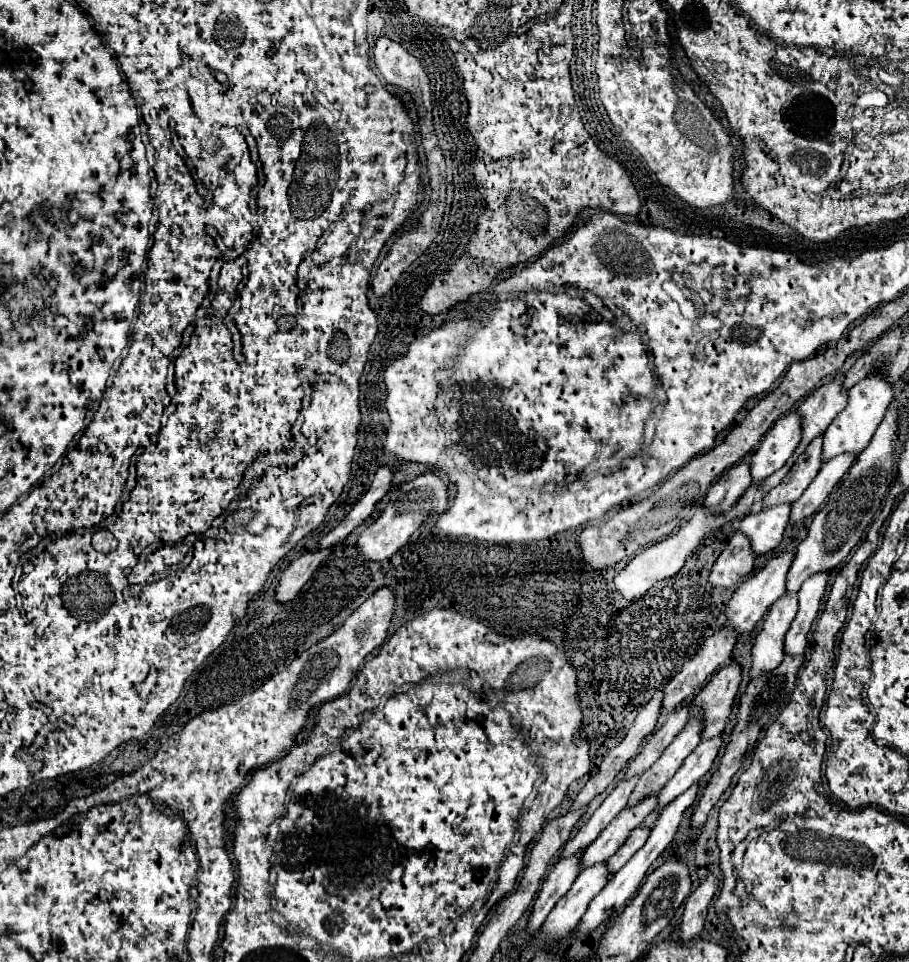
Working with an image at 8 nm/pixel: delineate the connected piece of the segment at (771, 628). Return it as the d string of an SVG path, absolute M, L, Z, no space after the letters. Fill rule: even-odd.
M786 592L772 604L762 632L756 636L752 646L752 678L760 676L760 672L774 670L784 658L784 634L796 616L796 608L798 600L794 592Z

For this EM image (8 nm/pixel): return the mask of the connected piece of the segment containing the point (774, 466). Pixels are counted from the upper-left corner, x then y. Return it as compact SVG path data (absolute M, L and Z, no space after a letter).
M798 412L782 416L772 430L764 436L760 448L752 454L752 478L754 482L768 478L780 470L796 452L802 440L802 418Z

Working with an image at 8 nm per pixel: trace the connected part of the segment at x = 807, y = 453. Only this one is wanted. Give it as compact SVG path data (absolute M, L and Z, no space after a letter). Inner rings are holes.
M824 434L816 436L816 440L812 440L812 444L808 444L808 448L798 456L798 460L794 462L790 472L784 476L784 480L764 496L764 506L794 502L804 494L804 490L812 484L812 480L816 478L816 474L820 472L820 468L824 464L822 436Z

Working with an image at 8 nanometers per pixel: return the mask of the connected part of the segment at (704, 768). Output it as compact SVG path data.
M718 734L718 736L714 736L714 738L708 738L708 740L702 740L702 742L696 746L696 750L684 760L684 764L680 766L680 770L678 770L678 772L666 782L666 786L660 790L660 794L658 794L660 804L658 804L658 808L656 808L648 818L644 818L646 824L654 826L656 816L660 814L662 806L670 804L678 794L682 794L684 790L688 790L694 782L698 782L698 780L712 768L714 760L716 760L716 756L718 756L720 746L722 746L722 734Z

